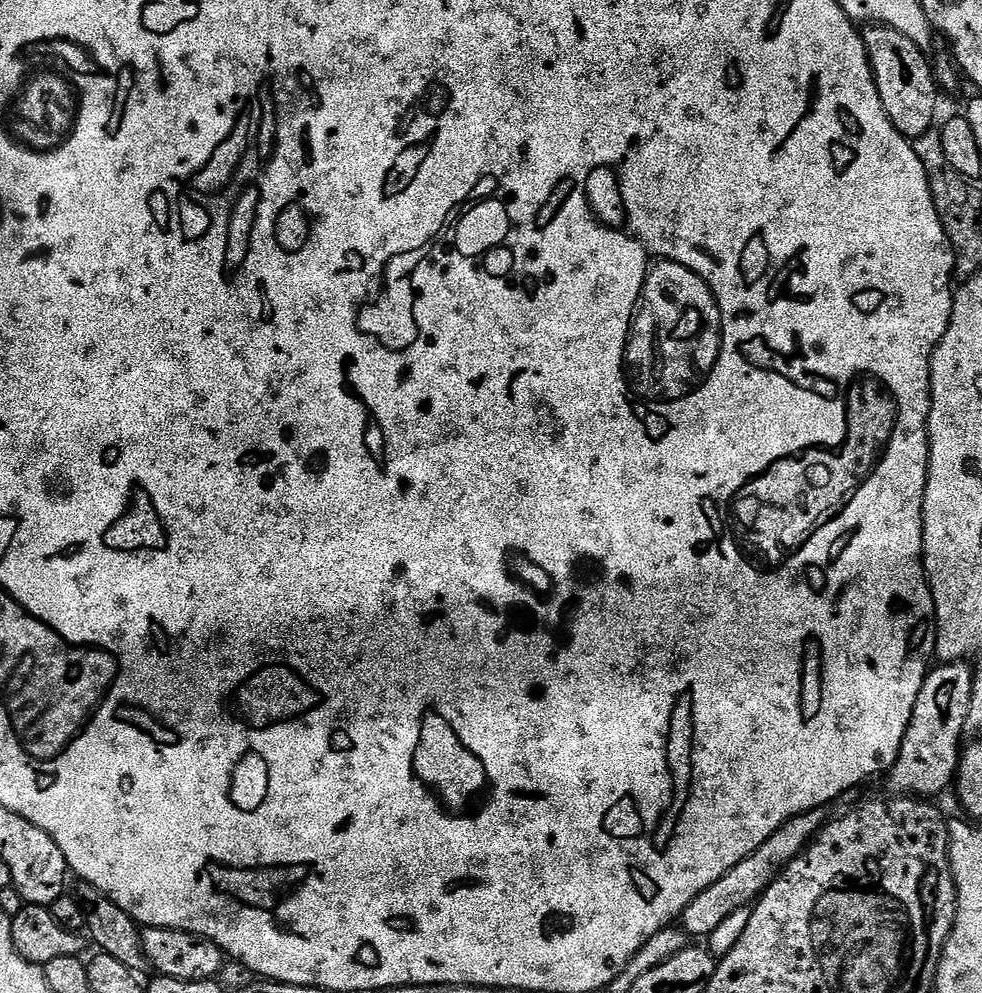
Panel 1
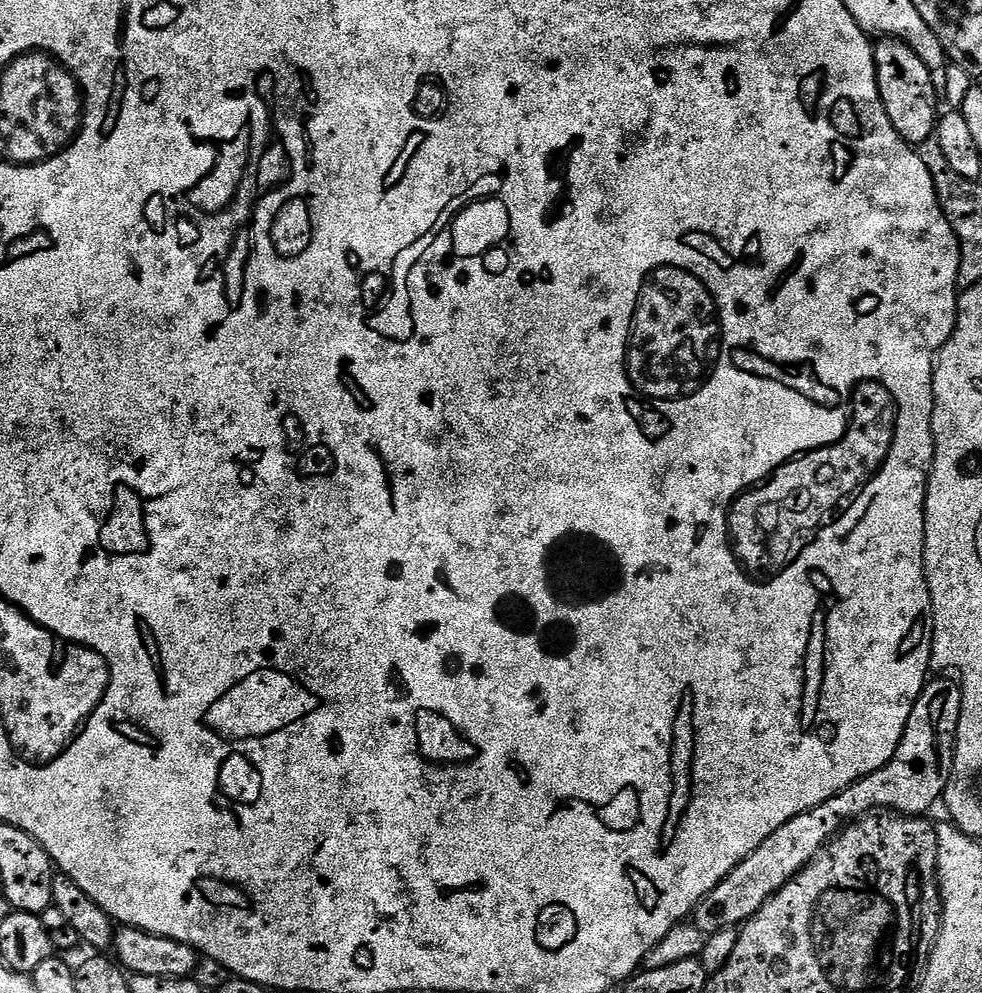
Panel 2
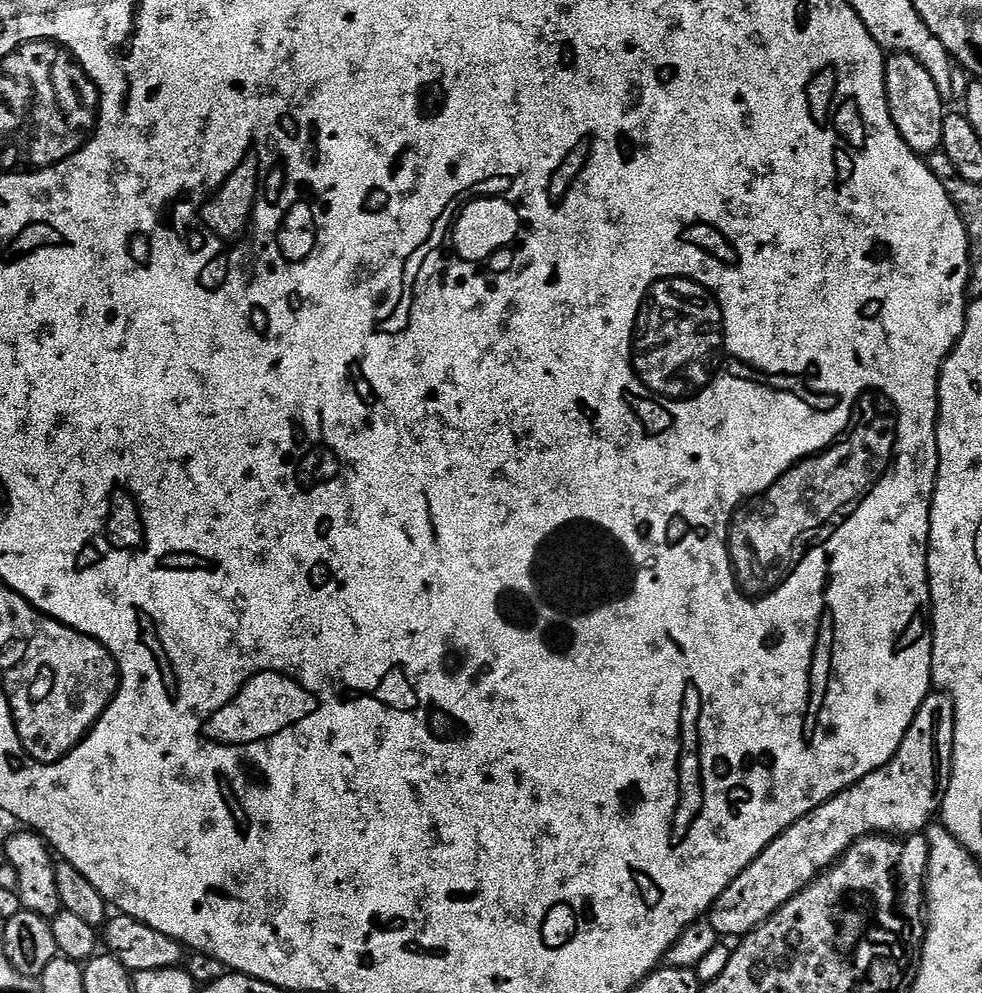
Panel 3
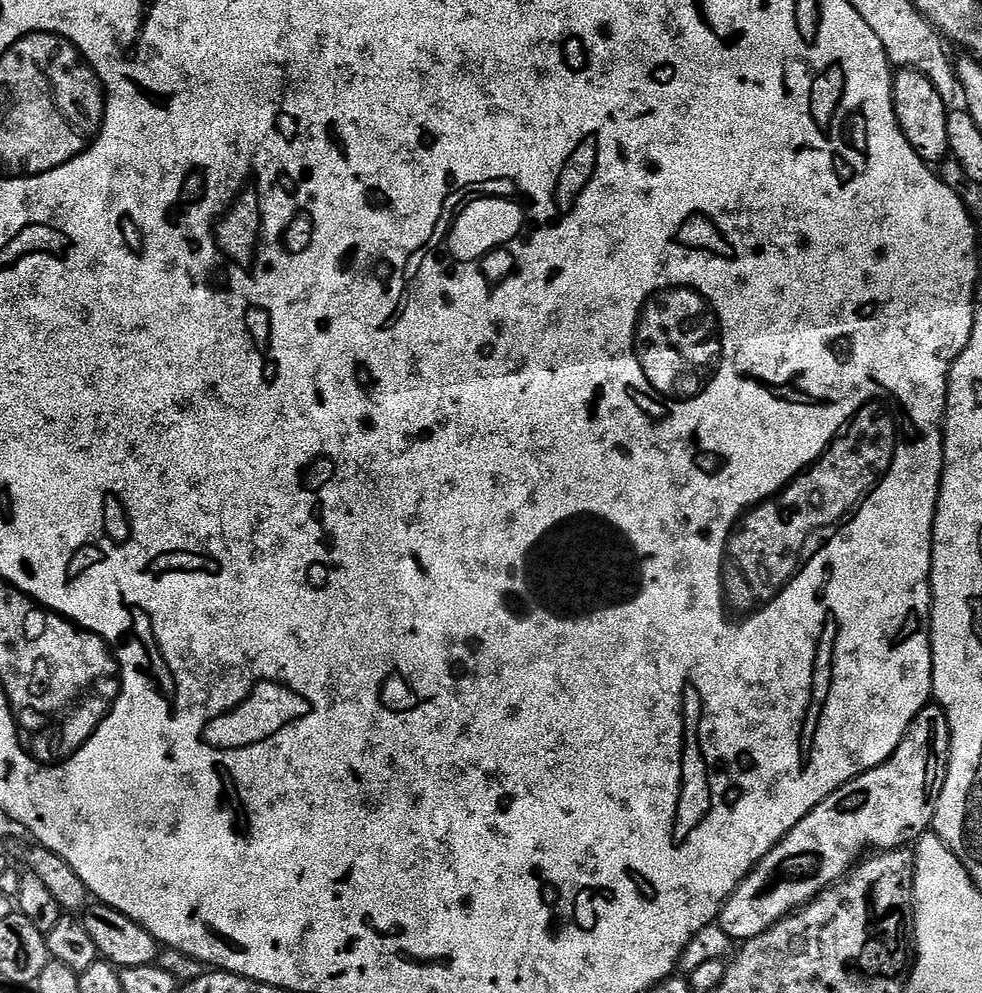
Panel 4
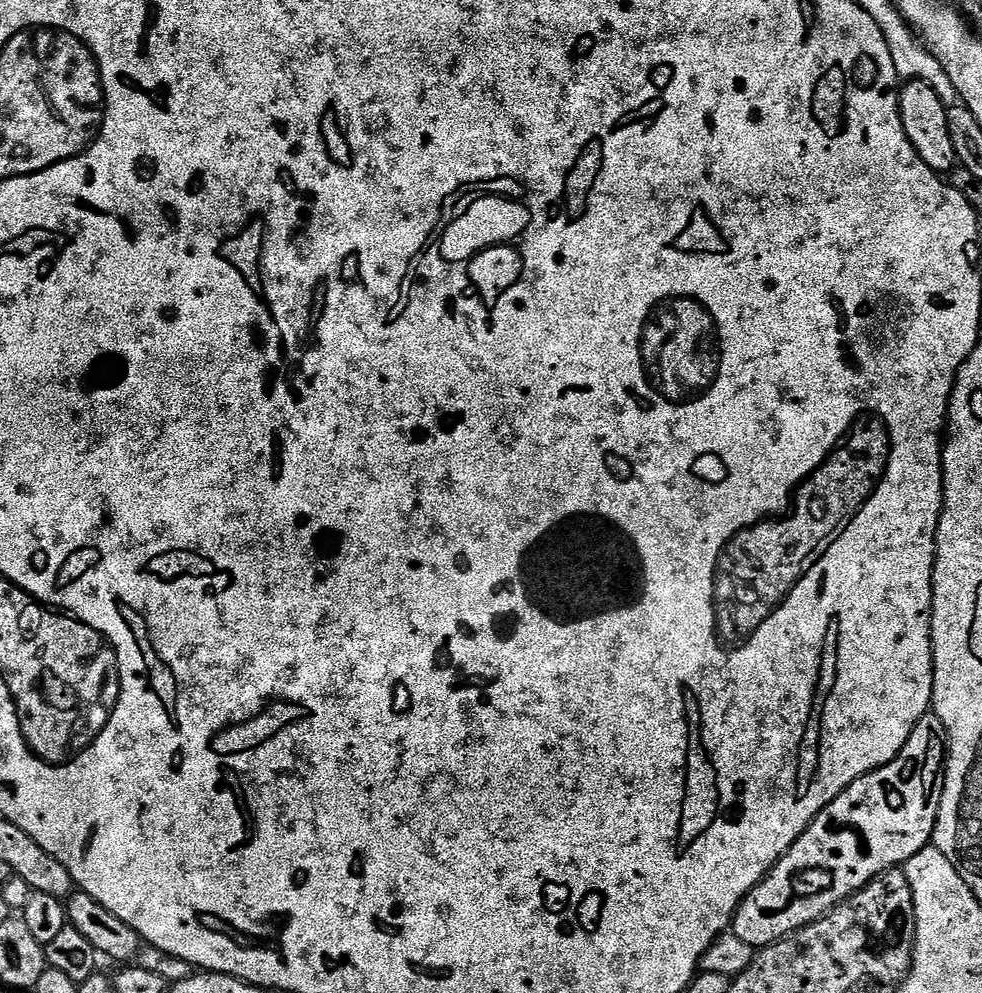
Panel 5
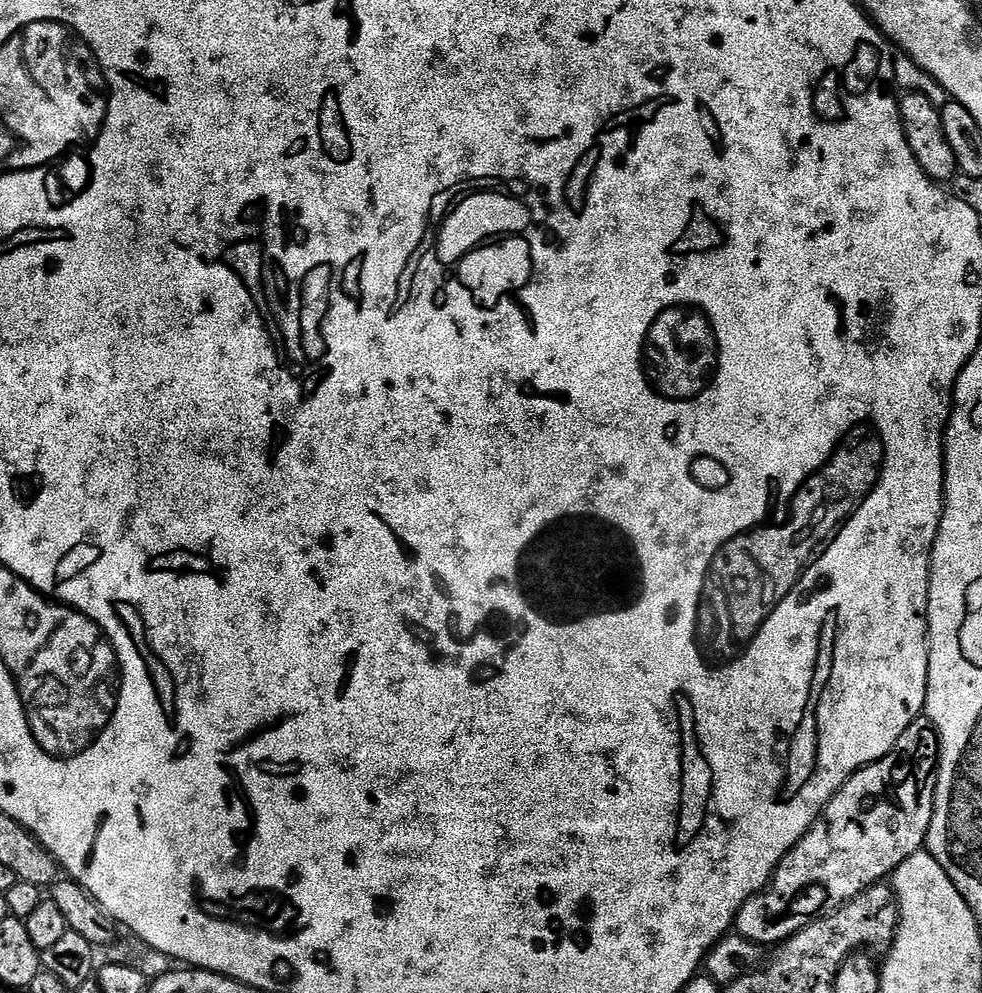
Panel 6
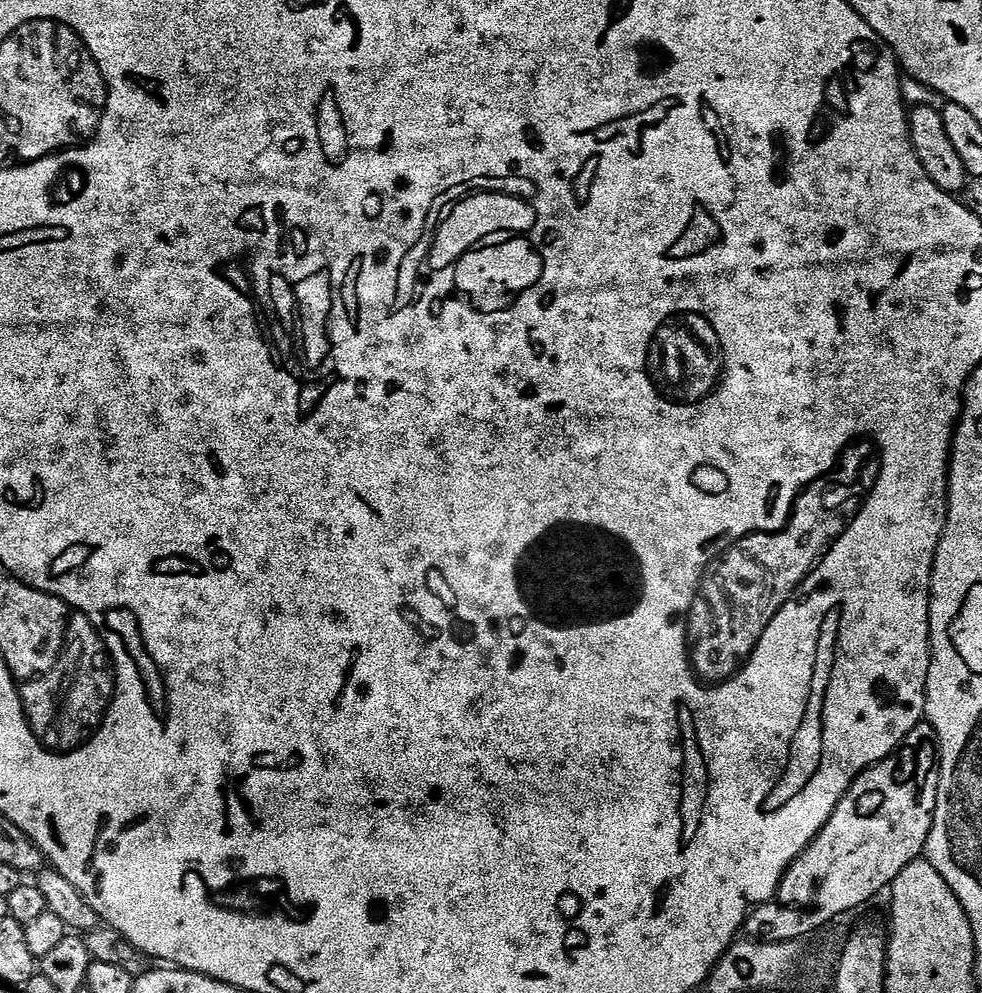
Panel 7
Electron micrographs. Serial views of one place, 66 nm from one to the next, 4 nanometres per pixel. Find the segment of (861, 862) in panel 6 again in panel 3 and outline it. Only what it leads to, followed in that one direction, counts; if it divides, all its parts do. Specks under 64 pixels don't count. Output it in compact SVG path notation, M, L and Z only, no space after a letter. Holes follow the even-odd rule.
M943 690L929 692L922 706L916 712L910 730L906 730L906 738L902 738L902 746L898 746L896 756L886 762L878 770L866 774L857 784L851 784L834 798L830 798L822 806L818 806L808 816L803 816L794 826L790 826L714 902L714 906L707 914L707 921L714 926L717 937L736 936L743 938L753 932L760 924L765 924L783 904L790 902L807 884L813 884L817 876L828 871L841 856L847 852L851 844L855 844L864 836L873 834L920 834L933 823L942 798L948 789L952 777L952 751L954 750L954 702L952 697Z

